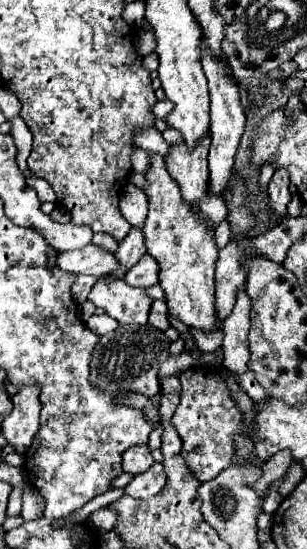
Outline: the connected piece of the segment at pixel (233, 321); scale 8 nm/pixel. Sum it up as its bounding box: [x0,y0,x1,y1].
[223,288,249,376]

